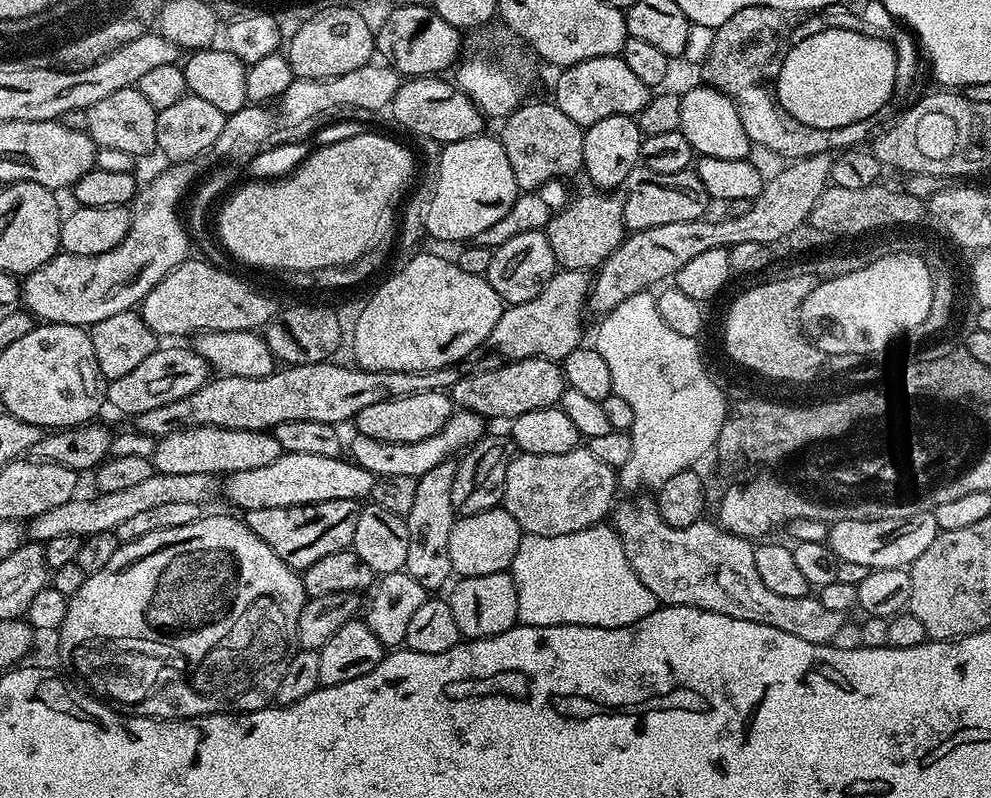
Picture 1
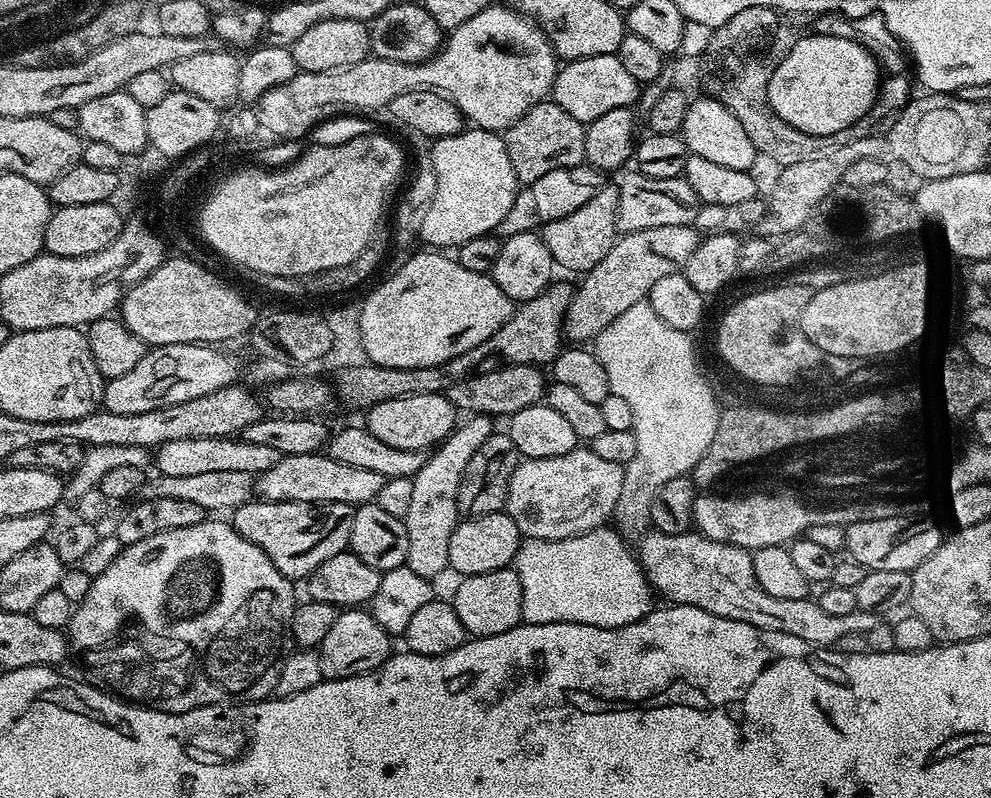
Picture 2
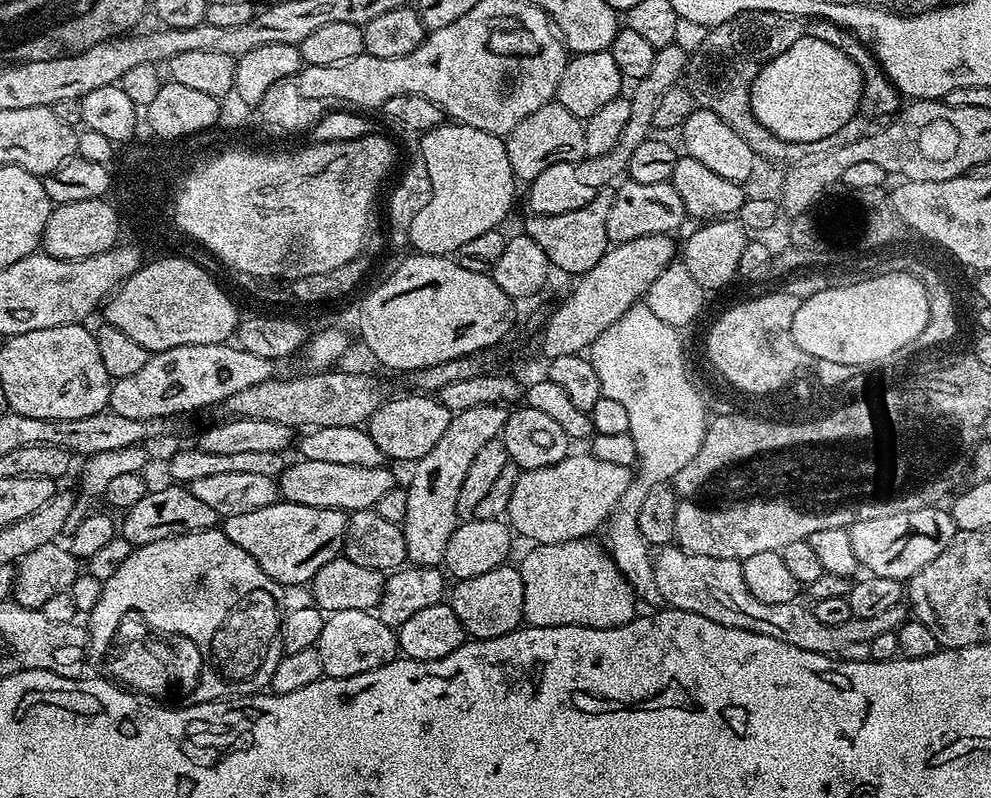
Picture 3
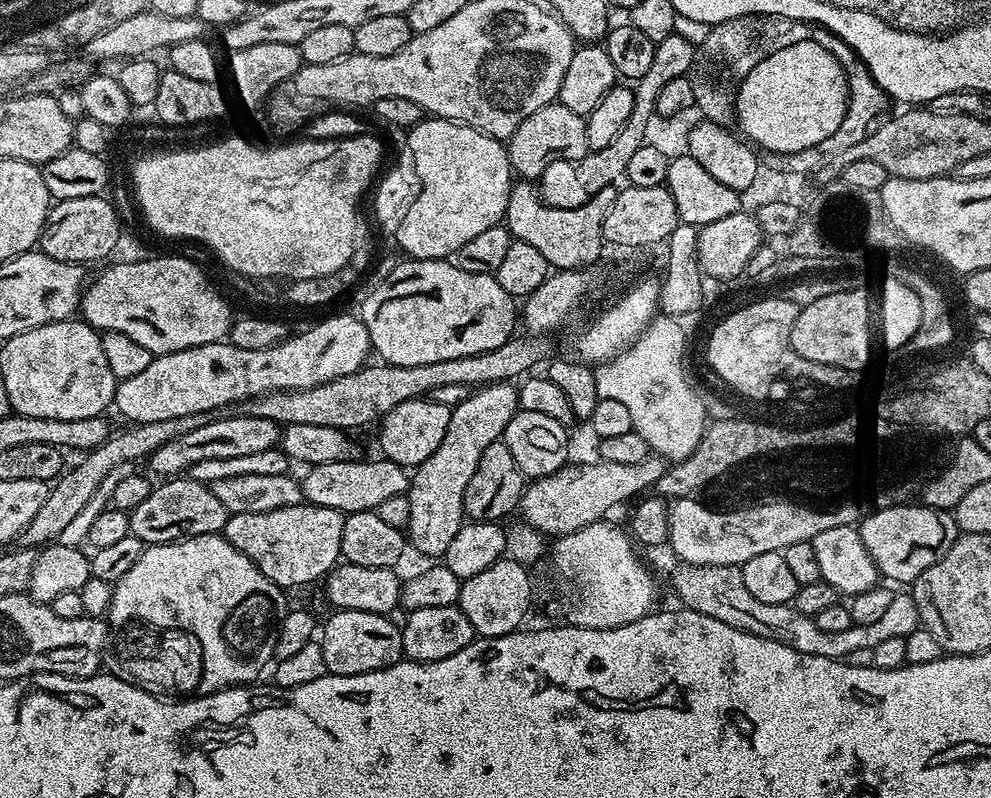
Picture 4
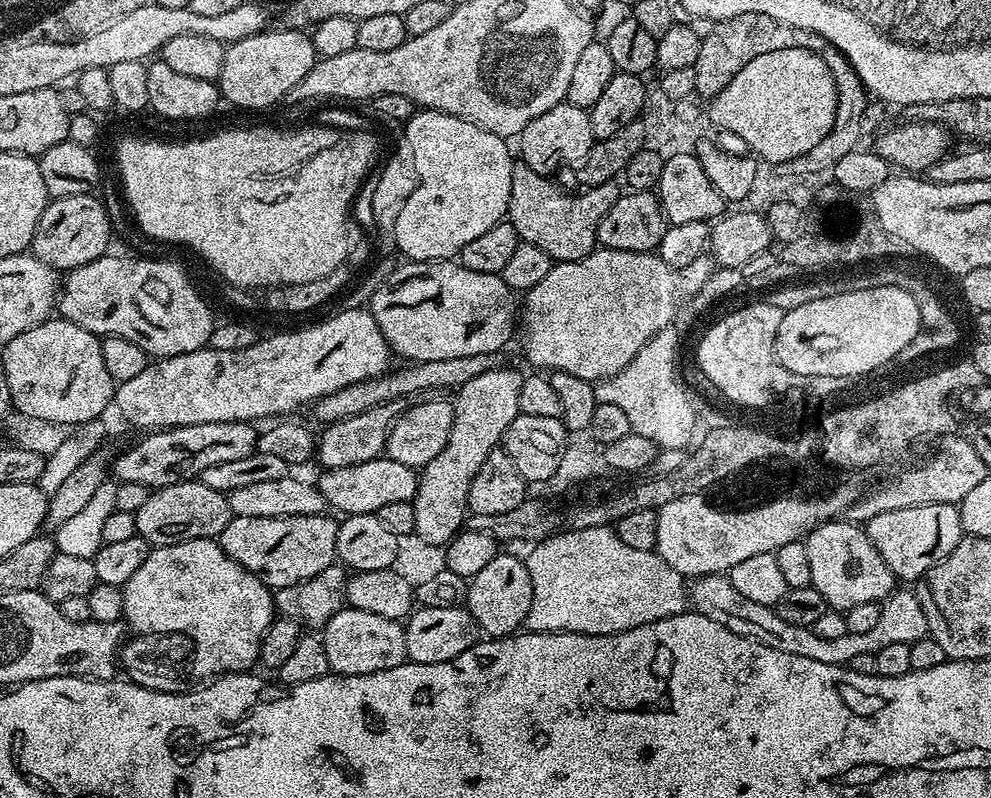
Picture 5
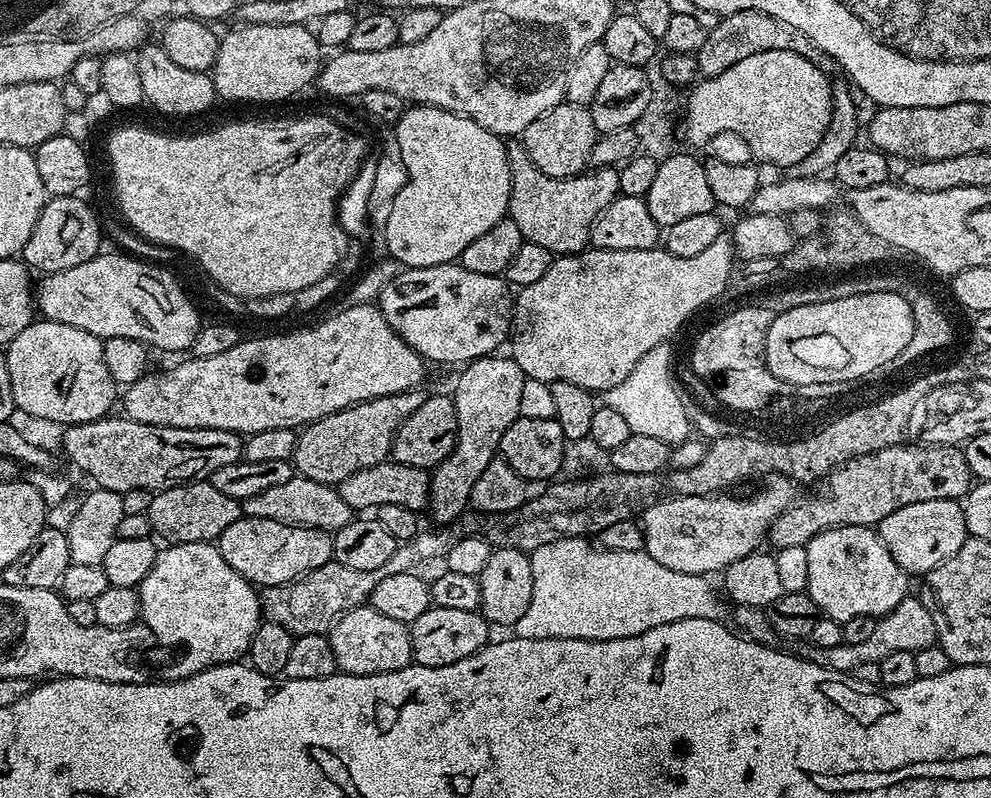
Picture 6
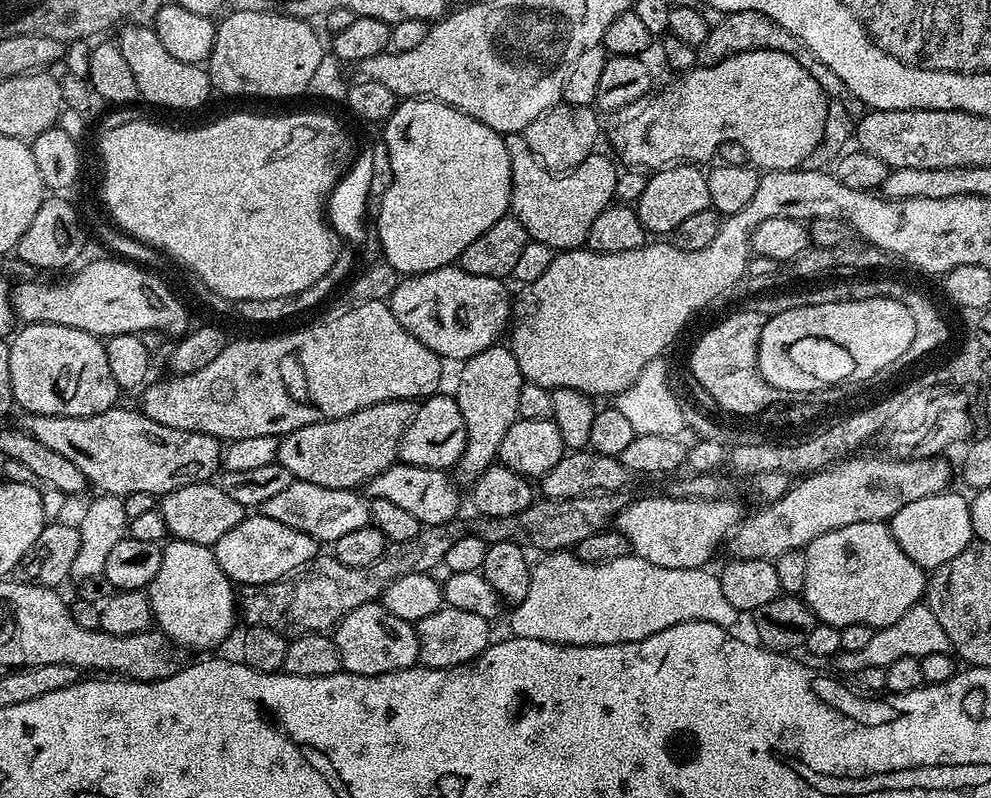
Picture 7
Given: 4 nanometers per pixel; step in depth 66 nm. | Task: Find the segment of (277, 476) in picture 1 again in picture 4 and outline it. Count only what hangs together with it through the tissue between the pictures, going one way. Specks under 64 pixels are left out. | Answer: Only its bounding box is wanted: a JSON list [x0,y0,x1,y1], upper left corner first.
[302,458,410,514]

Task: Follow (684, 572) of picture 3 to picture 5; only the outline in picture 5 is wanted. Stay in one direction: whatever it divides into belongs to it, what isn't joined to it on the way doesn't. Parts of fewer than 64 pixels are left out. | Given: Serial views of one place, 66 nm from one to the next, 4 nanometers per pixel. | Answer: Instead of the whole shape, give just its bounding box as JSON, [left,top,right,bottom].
[690,575,928,666]

